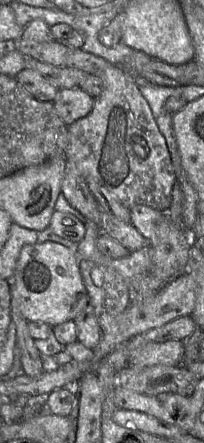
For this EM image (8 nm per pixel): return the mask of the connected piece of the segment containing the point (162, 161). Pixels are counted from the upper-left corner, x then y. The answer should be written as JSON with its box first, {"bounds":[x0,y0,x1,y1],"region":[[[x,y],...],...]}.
{"bounds":[16,39,177,213],"region":[[[18,39],[16,50],[25,57],[57,67],[80,69],[102,80],[102,92],[94,99],[90,114],[68,126],[68,168],[78,172],[84,179],[95,178],[128,209],[144,205],[166,213],[172,203],[172,190],[177,178],[166,140],[133,76],[119,65],[61,41]]]}

